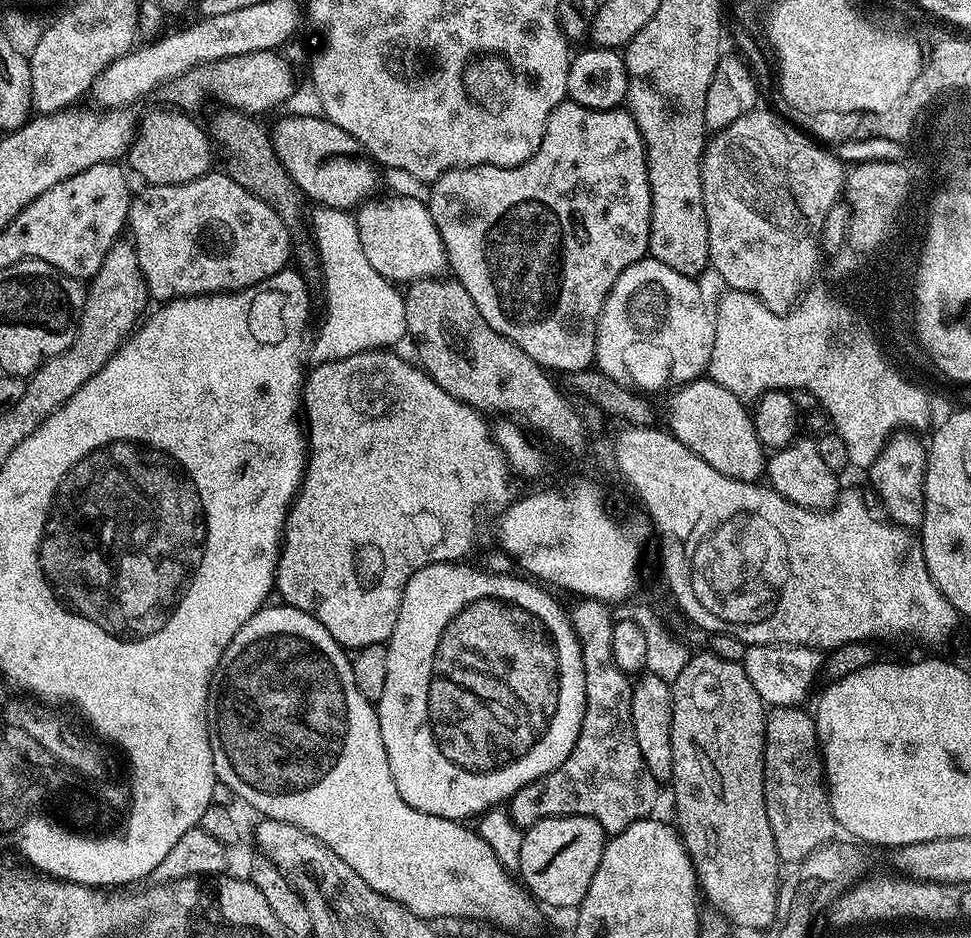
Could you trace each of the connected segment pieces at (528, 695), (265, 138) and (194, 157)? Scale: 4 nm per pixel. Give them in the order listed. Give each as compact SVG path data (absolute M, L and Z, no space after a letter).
M464 562L431 564L425 568L418 569L409 578L406 590L402 594L402 602L398 610L398 622L394 626L392 637L386 642L388 650L386 654L386 686L382 686L382 698L378 702L378 715L380 717L380 729L382 730L382 742L388 755L388 761L390 762L390 774L394 778L394 786L398 786L398 794L402 794L402 798L414 810L425 812L431 816L445 816L447 820L464 822L469 819L467 816L473 816L473 818L479 817L481 814L487 812L489 808L495 808L503 805L505 802L511 801L512 796L518 790L522 790L530 782L534 782L538 778L550 774L555 768L562 766L562 762L566 762L570 750L574 750L574 742L578 742L584 709L588 707L588 679L584 673L584 659L582 658L582 650L580 649L580 640L576 636L576 631L572 629L569 613L566 611L566 608L564 612L563 606L551 596L553 593L547 587L541 586L539 583L533 582L523 575L520 575L521 577L508 576L512 574L505 574L500 570L485 570L480 566L479 568L471 568L468 564L460 563Z
M220 110L212 120L211 137L219 147L221 144L228 151L226 175L234 182L238 182L238 186L242 186L247 192L266 202L266 206L270 206L270 210L274 210L274 214L282 218L282 226L288 228L291 255L300 263L299 271L304 274L312 271L315 273L320 267L320 254L316 251L310 235L306 212L304 216L304 204L306 205L304 191L296 185L294 178L290 178L290 174L286 174L282 162L278 162L278 154L272 145L269 129L263 128L256 120L259 119L252 114Z
M171 110L172 112L154 112L146 117L144 122L139 123L138 131L134 136L134 143L126 153L126 160L136 167L138 175L144 179L145 185L150 184L185 184L194 178L206 175L213 167L212 164L212 148L213 141L210 139L209 133L204 132L191 120L191 115L185 114L180 110Z

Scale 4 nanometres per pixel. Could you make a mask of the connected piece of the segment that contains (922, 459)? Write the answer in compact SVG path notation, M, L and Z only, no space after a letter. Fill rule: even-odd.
M896 430L892 432L888 440L882 446L882 450L878 454L878 458L874 458L874 462L868 469L866 469L866 476L869 476L872 479L873 488L880 494L881 500L884 502L885 508L888 510L887 515L891 517L895 523L899 524L901 527L904 527L909 530L919 529L920 523L924 520L924 475L926 474L926 462L928 461L928 449L926 447L925 441L922 439L919 440L917 433L912 430Z

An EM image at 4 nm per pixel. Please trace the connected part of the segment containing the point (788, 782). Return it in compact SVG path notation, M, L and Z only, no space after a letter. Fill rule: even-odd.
M793 706L790 708L772 708L765 718L765 748L764 748L764 788L765 788L765 806L766 815L770 820L770 828L774 834L774 844L777 846L777 854L785 865L792 864L792 866L799 865L801 860L804 860L808 854L813 852L817 846L829 843L833 839L832 836L838 832L838 825L832 807L828 801L828 785L824 778L824 762L820 754L820 746L816 739L816 721L811 711L803 712L805 709L800 706Z

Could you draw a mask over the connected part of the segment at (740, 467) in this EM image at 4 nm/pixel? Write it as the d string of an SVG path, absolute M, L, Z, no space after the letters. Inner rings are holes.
M701 378L692 381L691 384L683 385L679 390L673 391L672 396L672 418L670 420L670 431L678 437L686 447L698 458L710 462L714 470L726 474L735 480L759 481L766 472L766 449L761 444L758 434L754 430L752 412L747 408L745 401L739 400L730 390L718 386L713 380Z

